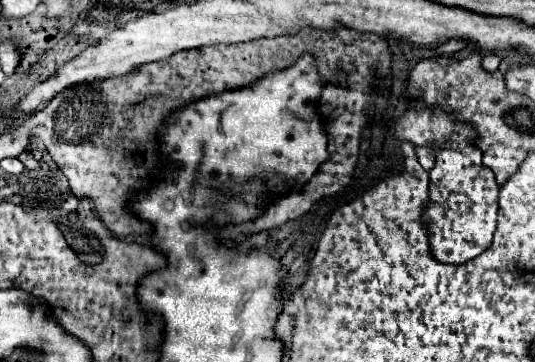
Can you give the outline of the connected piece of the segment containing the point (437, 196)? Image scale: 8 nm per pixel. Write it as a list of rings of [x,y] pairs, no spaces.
[[[442,107],[404,109],[396,123],[396,139],[410,141],[416,147],[432,147],[434,167],[430,169],[432,191],[430,207],[424,209],[432,253],[442,263],[466,263],[480,255],[492,243],[498,213],[498,183],[492,169],[482,165],[480,147],[476,147],[476,129],[456,119],[456,111]]]

